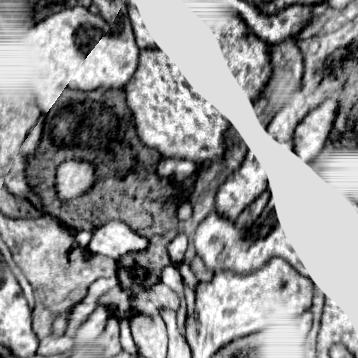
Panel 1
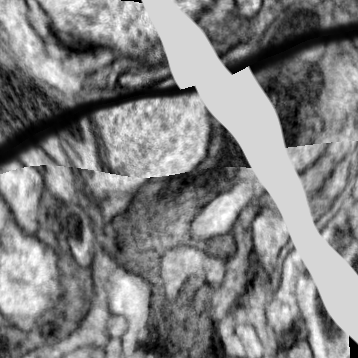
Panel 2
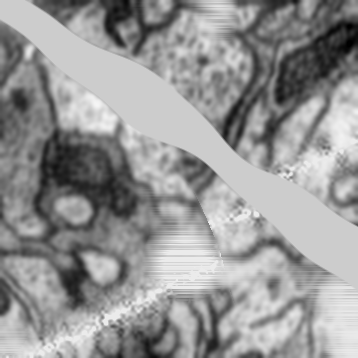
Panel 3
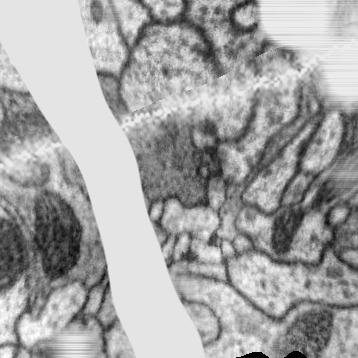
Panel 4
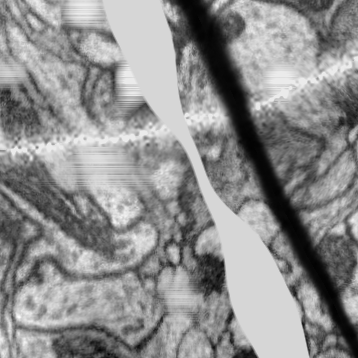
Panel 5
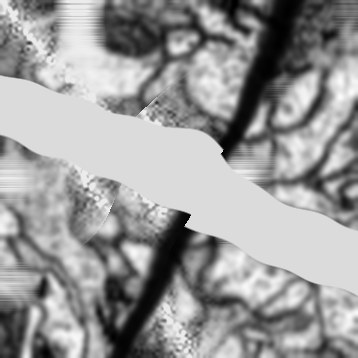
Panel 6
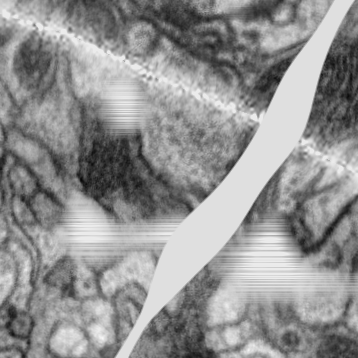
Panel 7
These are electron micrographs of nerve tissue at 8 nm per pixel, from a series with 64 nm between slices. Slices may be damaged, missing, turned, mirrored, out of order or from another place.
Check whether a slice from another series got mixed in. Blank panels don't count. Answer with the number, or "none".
none

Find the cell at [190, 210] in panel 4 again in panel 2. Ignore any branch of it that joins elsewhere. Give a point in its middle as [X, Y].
[217, 218]

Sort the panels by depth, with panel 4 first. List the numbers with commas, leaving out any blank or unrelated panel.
4, 5, 1, 3, 6, 2, 7

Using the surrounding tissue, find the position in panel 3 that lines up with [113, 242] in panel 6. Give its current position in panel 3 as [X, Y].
[59, 250]

